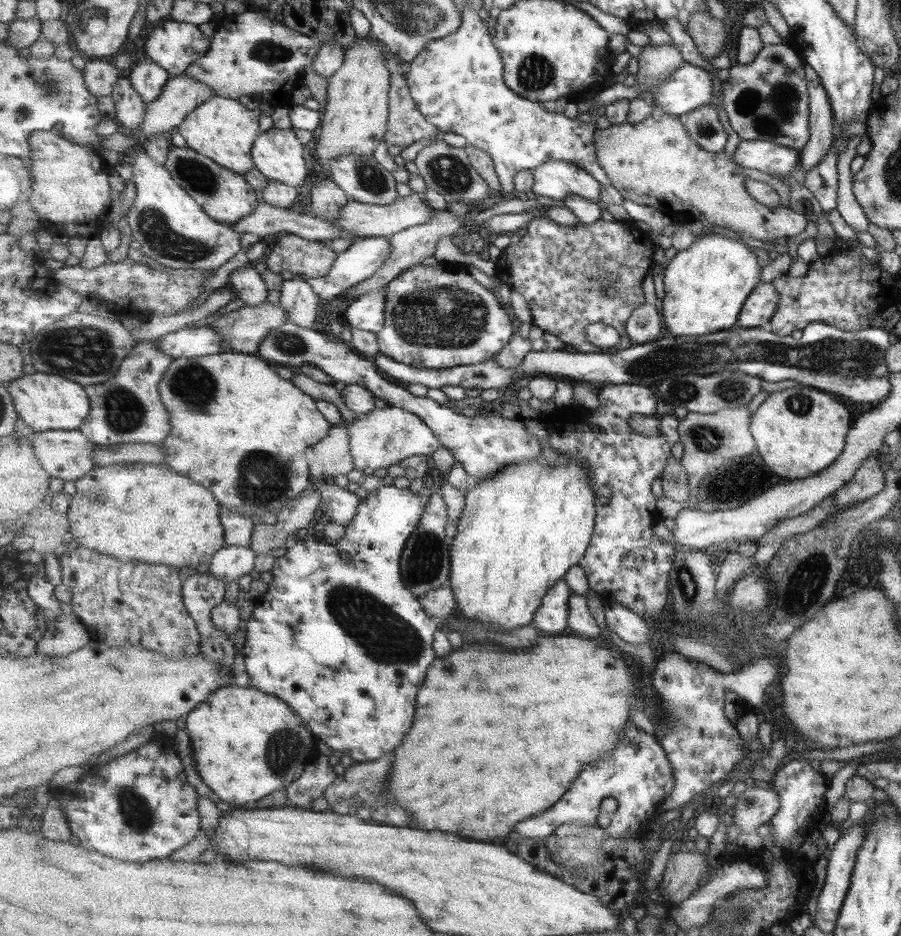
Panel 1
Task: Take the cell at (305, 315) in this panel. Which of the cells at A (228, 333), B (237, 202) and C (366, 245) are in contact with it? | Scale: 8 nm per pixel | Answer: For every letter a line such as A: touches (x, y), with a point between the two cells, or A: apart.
A: touches (284, 311)
B: apart
C: touches (313, 289)

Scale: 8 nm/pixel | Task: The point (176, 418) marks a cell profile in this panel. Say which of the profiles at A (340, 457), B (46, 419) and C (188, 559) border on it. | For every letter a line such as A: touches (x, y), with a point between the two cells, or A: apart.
A: touches (324, 437)
B: apart
C: touches (194, 481)

